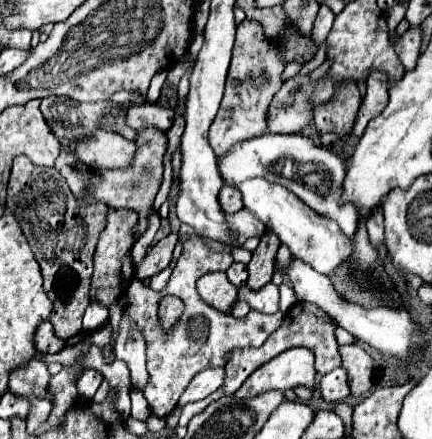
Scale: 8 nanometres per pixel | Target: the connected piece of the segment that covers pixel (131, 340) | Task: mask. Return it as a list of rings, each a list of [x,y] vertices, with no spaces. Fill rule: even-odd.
[[[126,316],[120,322],[120,336],[114,344],[116,360],[124,360],[130,370],[130,390],[144,390],[148,372],[146,372],[146,356],[144,356],[144,336],[136,330]]]

